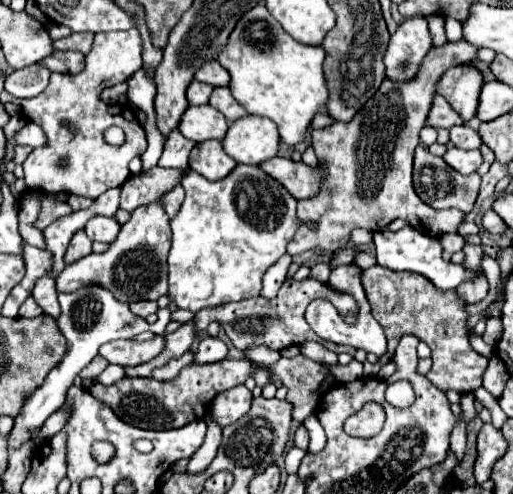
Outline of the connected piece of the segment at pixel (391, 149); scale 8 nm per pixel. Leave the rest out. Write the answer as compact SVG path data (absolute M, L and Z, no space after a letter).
M463 39L457 43L445 43L443 47L433 47L413 79L401 83L385 79L379 91L349 123L335 121L329 127L311 131L313 149L319 161L323 159L327 163L327 179L317 197L299 201L299 219L317 223L317 231L301 225L287 245L289 255L299 255L315 247L335 253L349 245L353 229L363 227L379 231L399 217L427 235L457 233L459 225L465 221L465 213L457 209L437 211L425 205L413 189L411 169L413 151L419 145L419 131L425 125L439 77L453 65L473 61L475 53L477 47Z

